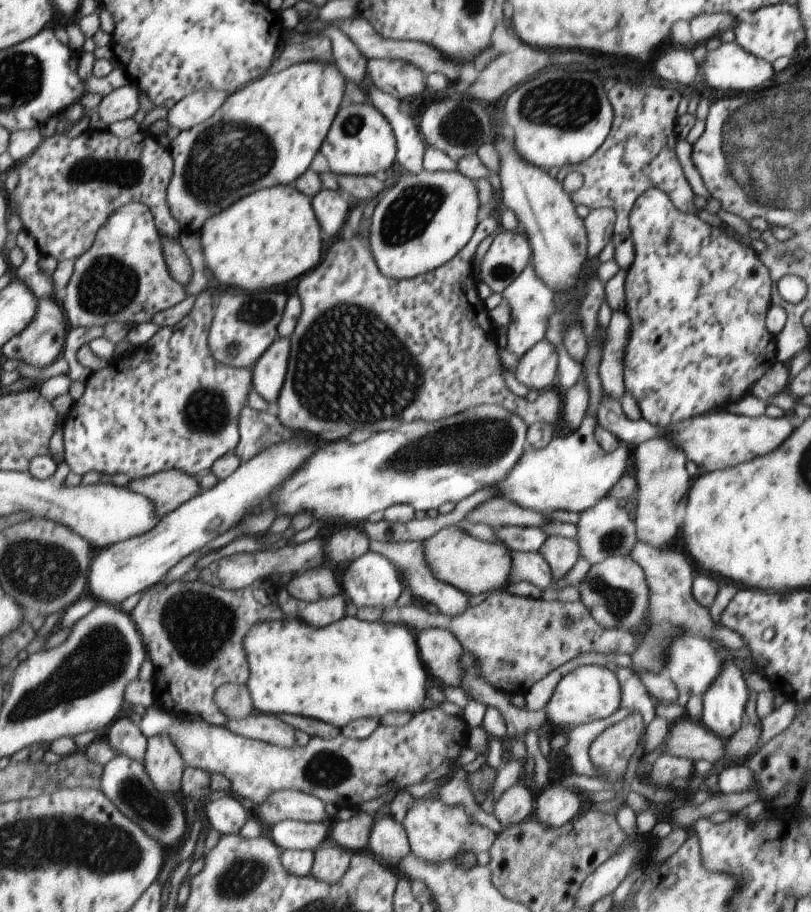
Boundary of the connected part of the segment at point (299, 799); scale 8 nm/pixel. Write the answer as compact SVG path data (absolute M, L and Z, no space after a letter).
M295 789L277 790L267 802L257 807L261 822L271 826L283 820L325 822L332 812L320 798Z

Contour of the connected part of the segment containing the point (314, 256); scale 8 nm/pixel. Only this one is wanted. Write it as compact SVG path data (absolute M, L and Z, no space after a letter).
M294 184L277 185L251 193L251 196L239 200L225 212L209 218L200 235L206 265L212 276L225 286L235 286L241 292L253 293L291 282L311 266L319 264L323 260L321 226L311 202L313 200L309 200Z

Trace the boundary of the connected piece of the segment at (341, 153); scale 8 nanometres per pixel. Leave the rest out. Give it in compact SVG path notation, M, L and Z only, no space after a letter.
M352 102L339 111L320 152L326 157L330 171L345 176L373 175L377 170L391 166L393 156L397 156L389 122L369 102Z

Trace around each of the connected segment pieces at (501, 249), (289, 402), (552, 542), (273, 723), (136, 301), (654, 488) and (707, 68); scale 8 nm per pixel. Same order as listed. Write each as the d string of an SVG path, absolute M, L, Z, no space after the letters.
M520 230L499 232L481 258L480 280L499 294L526 268L530 258L529 240Z
M486 214L483 219L480 219L478 228L475 229L474 236L467 241L461 250L453 258L450 258L445 265L439 266L438 269L431 270L427 274L420 274L410 279L395 280L395 278L385 278L381 271L375 264L373 252L370 250L370 218L361 218L359 220L359 235L354 236L349 240L337 240L333 242L331 250L327 252L325 260L321 262L319 268L315 268L311 274L307 274L307 278L301 278L299 282L299 296L303 300L303 314L301 320L297 324L295 334L292 334L290 340L292 341L292 351L290 358L290 369L287 374L286 384L283 386L282 393L279 394L279 402L275 406L279 420L285 426L290 427L292 431L306 431L311 432L322 442L342 441L350 438L351 434L356 430L365 430L375 433L376 431L386 431L398 427L400 424L409 424L411 421L433 422L455 416L467 408L475 408L482 404L496 404L502 406L503 410L511 412L511 414L519 415L524 419L526 425L529 426L534 422L545 422L550 426L554 426L555 433L562 432L560 426L562 424L562 408L563 397L559 390L541 390L539 398L533 402L525 400L523 397L517 398L514 394L509 394L501 374L499 374L499 358L497 358L497 346L495 346L495 330L493 324L489 321L488 314L485 312L483 302L477 298L475 292L475 284L471 278L471 256L477 248L477 244L485 238L485 236L492 235L497 228L497 222L493 217Z
M558 535L547 536L537 552L541 553L551 570L553 588L556 588L555 582L559 582L579 558L579 548L575 539Z
M255 711L243 720L230 720L221 726L243 738L257 739L280 747L293 748L297 744L296 728L278 715Z
M131 202L110 215L109 220L99 230L91 250L75 260L73 278L67 285L66 295L60 299L60 303L66 313L69 327L93 328L107 326L111 322L123 322L131 326L151 322L159 312L181 304L186 298L185 288L171 274L167 264L162 235L151 207L147 206L147 203Z
M654 437L635 446L635 499L631 505L636 540L661 548L662 544L675 538L680 532L680 511L682 501L689 488L689 478L685 471L685 456L681 448L667 442L665 438Z
M735 41L721 43L714 50L705 52L704 61L697 63L698 74L703 75L704 82L713 90L723 90L723 92L747 93L751 88L767 82L773 76L771 63L765 62L736 45Z

